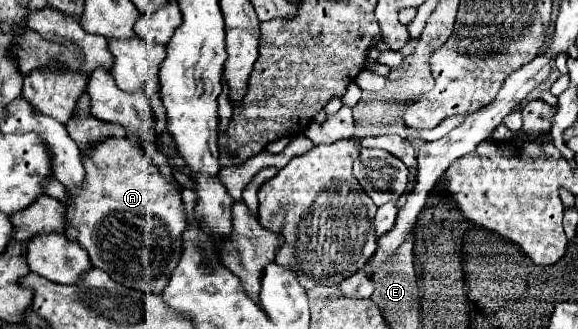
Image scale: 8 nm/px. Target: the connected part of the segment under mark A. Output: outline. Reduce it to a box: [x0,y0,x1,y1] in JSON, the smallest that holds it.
[66,137,184,293]

